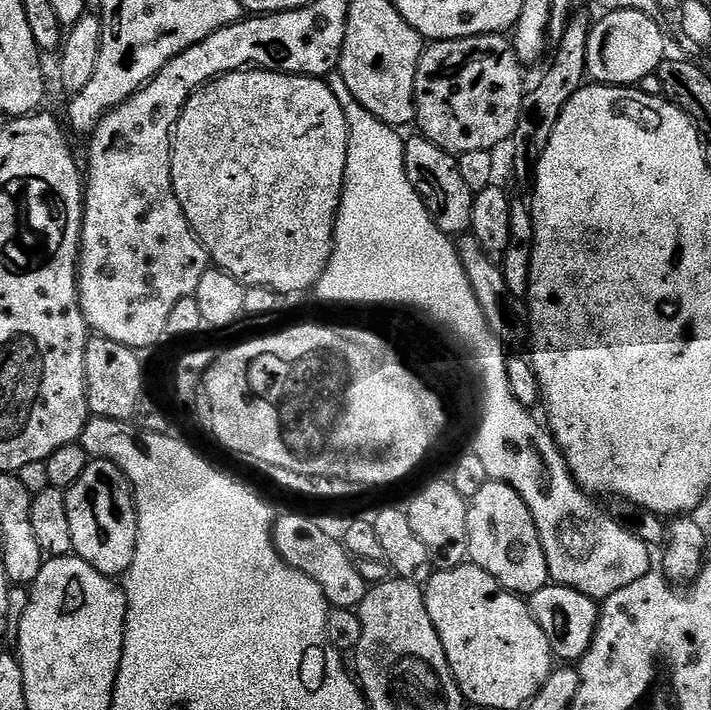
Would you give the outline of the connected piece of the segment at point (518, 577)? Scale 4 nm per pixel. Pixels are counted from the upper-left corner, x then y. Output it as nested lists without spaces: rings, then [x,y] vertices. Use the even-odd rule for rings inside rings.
[[[489,480],[468,500],[468,560],[489,572],[504,591],[515,596],[531,598],[548,587],[546,554],[538,538],[538,526],[534,526],[534,518],[518,490]]]

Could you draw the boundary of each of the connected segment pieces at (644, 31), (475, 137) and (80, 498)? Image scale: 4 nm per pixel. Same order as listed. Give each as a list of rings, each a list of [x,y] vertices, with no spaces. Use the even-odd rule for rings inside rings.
[[[638,10],[605,11],[600,21],[591,25],[586,46],[588,76],[595,83],[609,86],[636,86],[655,73],[666,58],[664,32],[657,17]]]
[[[497,34],[494,36],[471,36],[470,38],[462,38],[461,40],[437,40],[429,43],[425,47],[422,58],[418,62],[418,70],[416,71],[416,119],[414,121],[419,135],[425,136],[430,142],[434,142],[438,146],[442,146],[442,150],[459,154],[466,150],[486,150],[492,152],[500,143],[511,141],[512,131],[518,122],[518,110],[522,106],[522,98],[526,91],[526,83],[524,84],[524,72],[520,60],[516,56],[516,52],[512,49],[512,41],[507,35]]]
[[[109,460],[89,462],[82,478],[67,489],[66,515],[70,517],[72,552],[104,576],[123,577],[134,562],[138,534],[136,497],[124,471]]]

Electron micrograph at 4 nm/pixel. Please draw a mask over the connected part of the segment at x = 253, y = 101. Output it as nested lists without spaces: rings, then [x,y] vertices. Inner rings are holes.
[[[248,68],[238,72],[231,72],[225,76],[220,76],[216,80],[198,89],[190,99],[186,102],[186,106],[182,110],[182,114],[176,123],[176,129],[172,131],[172,185],[174,186],[174,194],[178,198],[178,202],[182,206],[182,214],[186,214],[186,222],[190,222],[192,233],[200,239],[200,244],[208,252],[211,263],[219,268],[222,272],[228,272],[238,283],[247,287],[266,286],[273,288],[275,292],[286,292],[289,294],[297,294],[296,292],[304,292],[315,289],[316,283],[320,281],[320,276],[326,270],[328,259],[332,253],[332,234],[336,231],[336,211],[340,208],[340,199],[344,193],[344,175],[346,174],[346,154],[348,153],[348,123],[346,122],[346,114],[342,110],[342,106],[338,102],[338,98],[334,98],[334,94],[329,90],[327,83],[323,79],[315,76],[287,76],[285,72],[265,72],[262,68]]]

